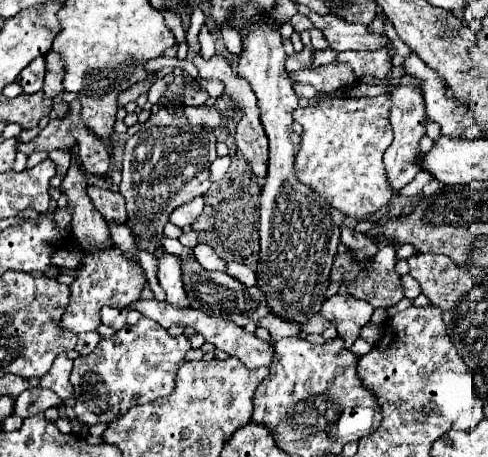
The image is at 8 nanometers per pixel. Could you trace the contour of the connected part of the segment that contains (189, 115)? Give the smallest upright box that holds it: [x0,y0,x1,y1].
[184,105,224,129]

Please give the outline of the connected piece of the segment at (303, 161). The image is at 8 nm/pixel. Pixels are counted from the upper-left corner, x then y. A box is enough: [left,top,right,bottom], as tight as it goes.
[294,95,394,219]

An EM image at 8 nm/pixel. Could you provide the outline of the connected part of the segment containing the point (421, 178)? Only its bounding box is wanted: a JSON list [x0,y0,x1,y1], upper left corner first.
[398,171,432,197]

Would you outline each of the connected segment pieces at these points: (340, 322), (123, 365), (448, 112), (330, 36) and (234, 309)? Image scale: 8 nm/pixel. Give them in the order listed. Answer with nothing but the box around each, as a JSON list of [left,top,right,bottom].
[[320,293,374,347],[70,317,190,425],[406,55,472,139],[298,5,394,55],[182,255,272,327]]

